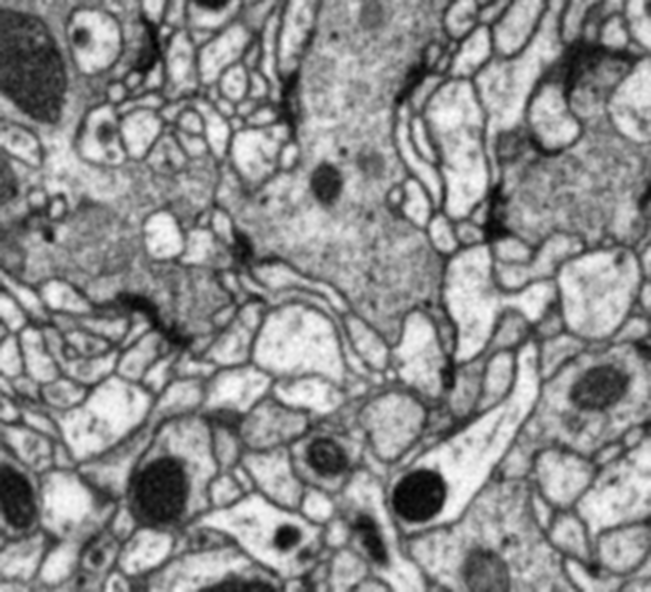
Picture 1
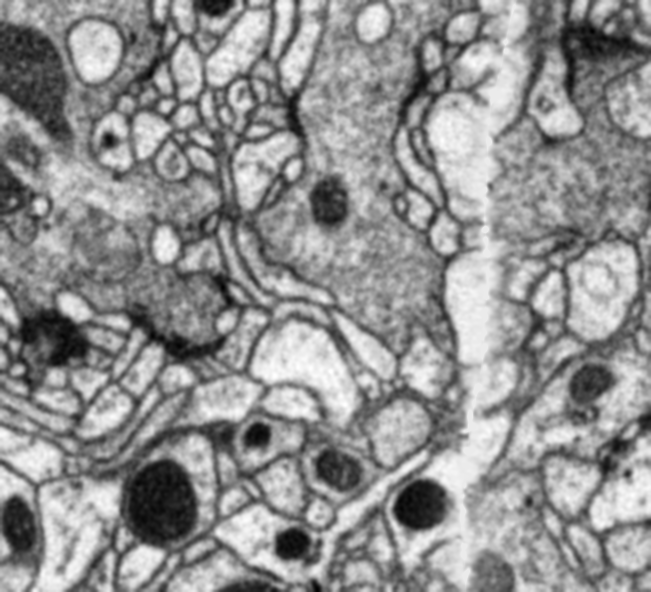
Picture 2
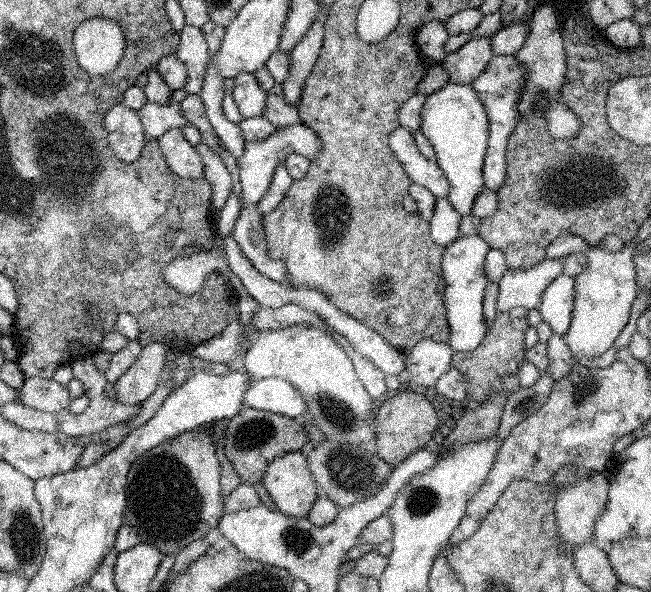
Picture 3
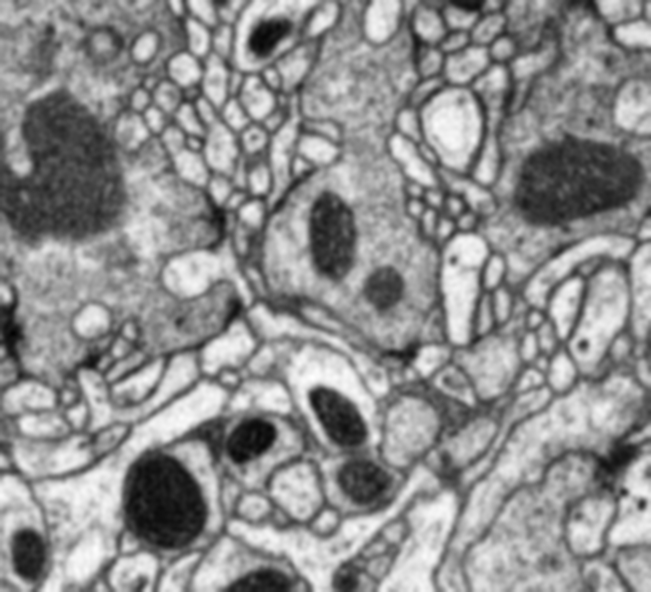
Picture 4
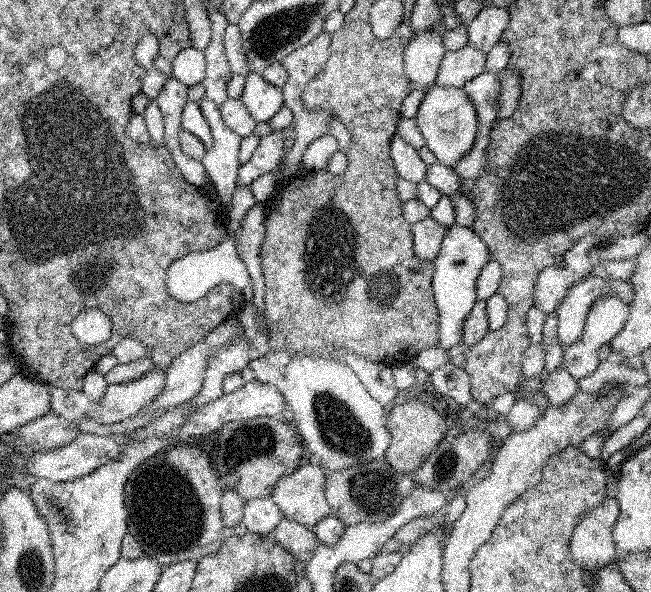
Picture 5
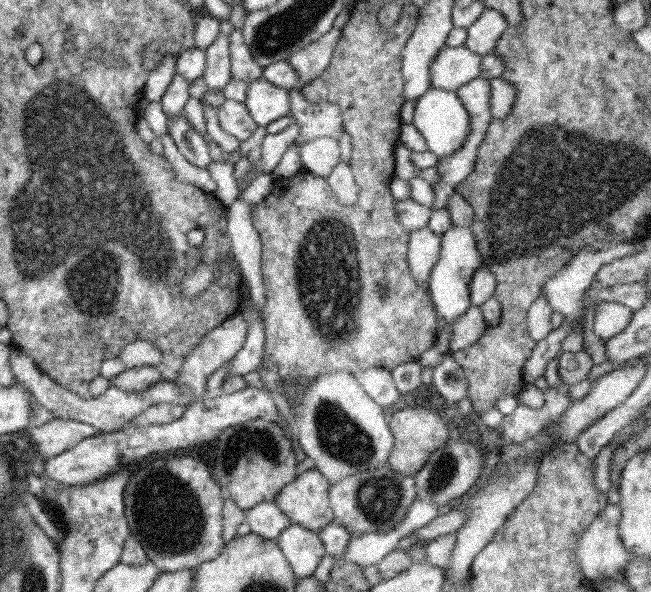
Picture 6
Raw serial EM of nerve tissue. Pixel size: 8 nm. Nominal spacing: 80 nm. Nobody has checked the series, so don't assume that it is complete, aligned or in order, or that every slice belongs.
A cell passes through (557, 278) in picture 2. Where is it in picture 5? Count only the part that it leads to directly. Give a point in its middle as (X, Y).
(572, 312)

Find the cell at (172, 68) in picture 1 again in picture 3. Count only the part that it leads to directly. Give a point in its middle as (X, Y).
(193, 49)

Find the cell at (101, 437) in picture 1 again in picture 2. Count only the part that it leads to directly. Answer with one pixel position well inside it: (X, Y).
(112, 408)

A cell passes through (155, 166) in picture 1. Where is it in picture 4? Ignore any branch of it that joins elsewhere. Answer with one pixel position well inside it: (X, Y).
(189, 165)

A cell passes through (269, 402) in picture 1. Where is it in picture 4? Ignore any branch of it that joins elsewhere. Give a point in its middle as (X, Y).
(252, 447)

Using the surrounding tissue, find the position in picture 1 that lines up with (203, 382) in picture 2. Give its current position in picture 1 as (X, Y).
(204, 375)

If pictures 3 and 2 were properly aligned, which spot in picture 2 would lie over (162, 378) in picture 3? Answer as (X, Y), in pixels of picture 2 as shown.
(161, 385)

